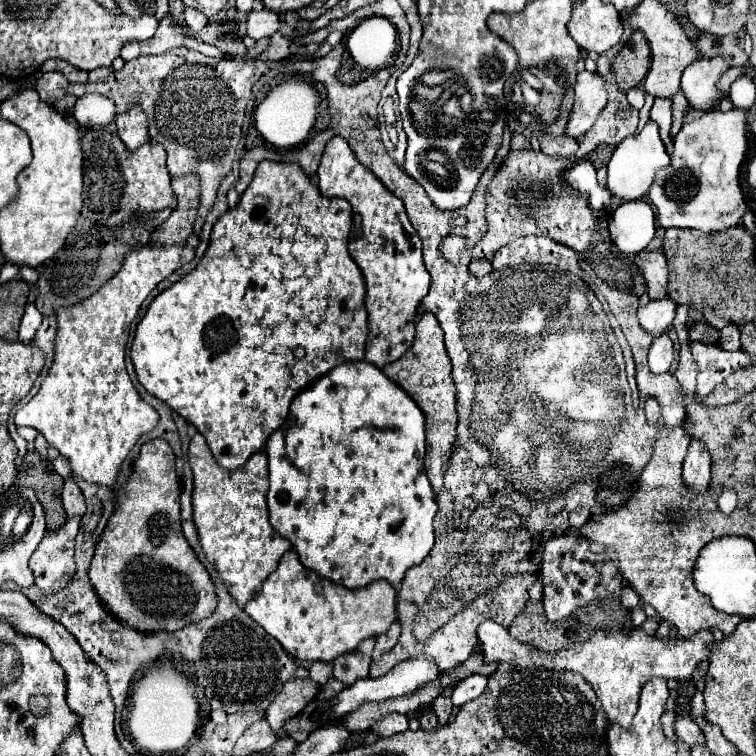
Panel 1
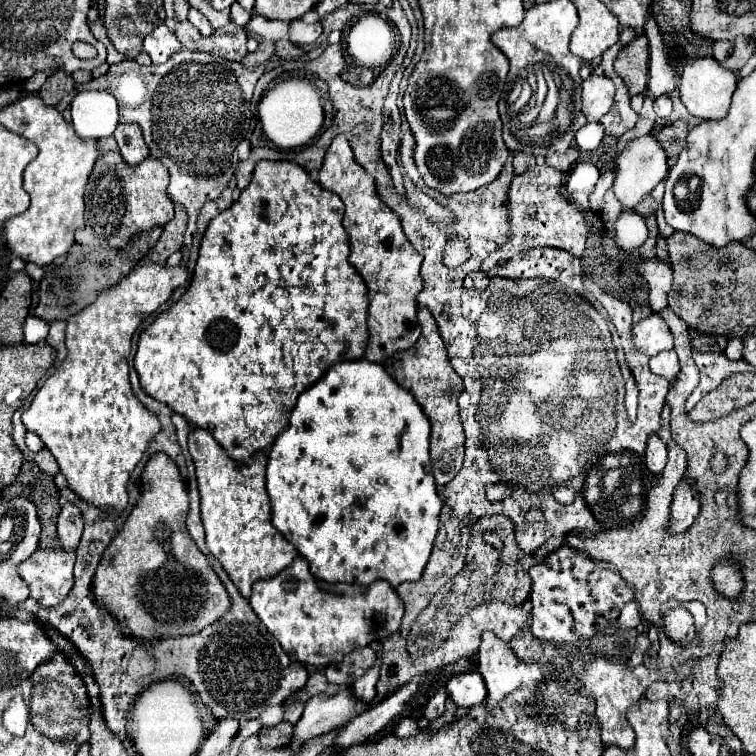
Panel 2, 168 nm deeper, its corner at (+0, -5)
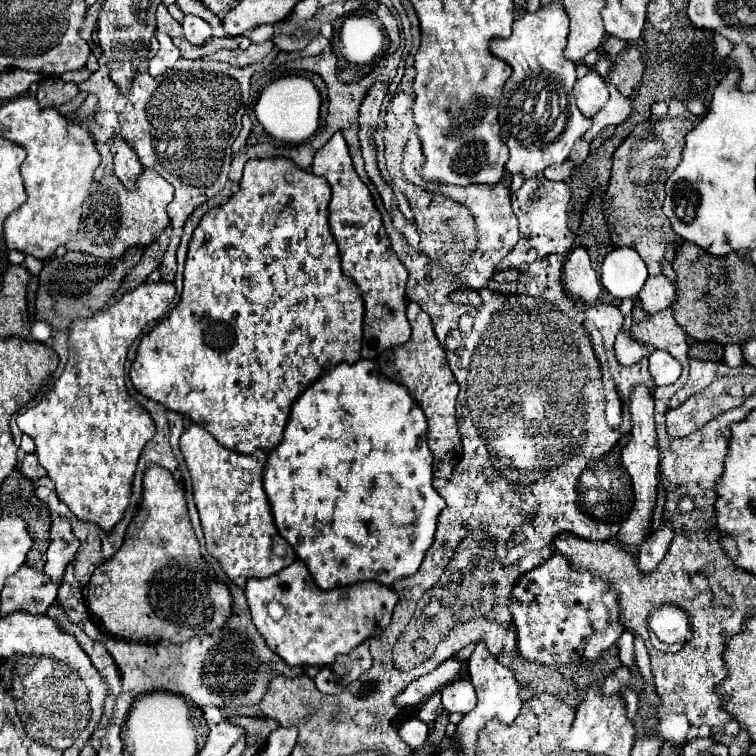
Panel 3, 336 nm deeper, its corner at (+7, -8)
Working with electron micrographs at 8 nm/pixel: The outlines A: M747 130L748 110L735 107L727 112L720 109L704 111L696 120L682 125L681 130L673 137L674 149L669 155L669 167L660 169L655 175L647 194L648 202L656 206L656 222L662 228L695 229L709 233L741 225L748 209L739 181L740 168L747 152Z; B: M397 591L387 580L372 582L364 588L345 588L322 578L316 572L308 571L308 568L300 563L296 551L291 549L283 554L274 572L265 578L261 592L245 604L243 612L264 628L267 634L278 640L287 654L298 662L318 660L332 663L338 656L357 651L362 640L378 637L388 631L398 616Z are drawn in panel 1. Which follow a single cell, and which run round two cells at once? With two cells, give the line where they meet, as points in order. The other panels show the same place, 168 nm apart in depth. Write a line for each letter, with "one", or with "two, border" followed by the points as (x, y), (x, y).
A: one
B: one

